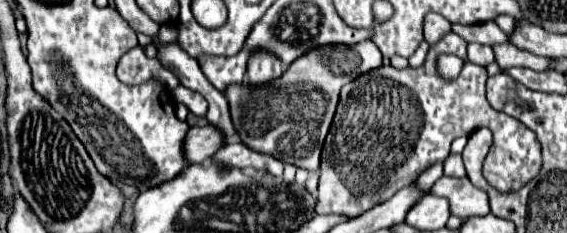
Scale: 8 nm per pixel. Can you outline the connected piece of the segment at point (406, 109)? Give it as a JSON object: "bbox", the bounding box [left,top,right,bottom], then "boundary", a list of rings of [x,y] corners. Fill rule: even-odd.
{"bbox":[316,31,542,217],"boundary":[[[450,31],[440,41],[430,45],[430,51],[422,67],[394,69],[392,65],[382,65],[378,69],[372,69],[372,73],[364,73],[350,81],[348,85],[344,85],[340,91],[332,127],[322,149],[316,213],[320,215],[338,213],[356,217],[372,209],[374,205],[390,199],[398,189],[404,189],[410,183],[414,183],[424,169],[438,161],[444,161],[450,153],[450,143],[456,137],[470,135],[474,129],[480,127],[488,127],[494,133],[494,143],[486,157],[486,181],[500,193],[518,191],[526,183],[530,183],[542,167],[540,143],[536,139],[536,133],[522,125],[518,119],[512,119],[510,115],[492,109],[492,105],[486,99],[486,79],[488,79],[486,69],[468,61],[466,41],[462,41],[462,37],[456,37],[456,33]],[[442,53],[452,53],[464,61],[462,73],[456,81],[446,83],[440,79],[436,71],[436,57]]]}

